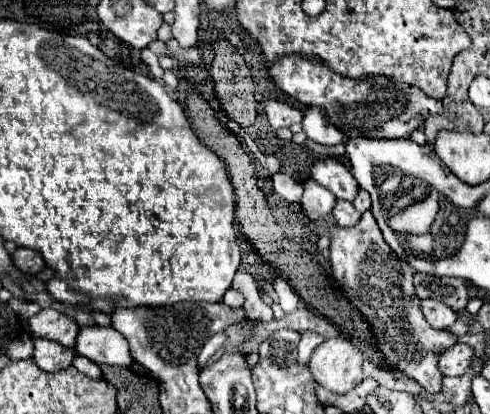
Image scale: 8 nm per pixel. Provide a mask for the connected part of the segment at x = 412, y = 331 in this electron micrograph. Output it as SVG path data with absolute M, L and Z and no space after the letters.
M371 211L363 213L359 225L355 227L331 227L329 237L333 279L373 327L385 361L405 371L427 391L439 391L443 375L437 367L437 361L443 349L455 345L455 335L449 331L433 329L421 315L419 297L413 291L411 267L399 259L385 243Z

